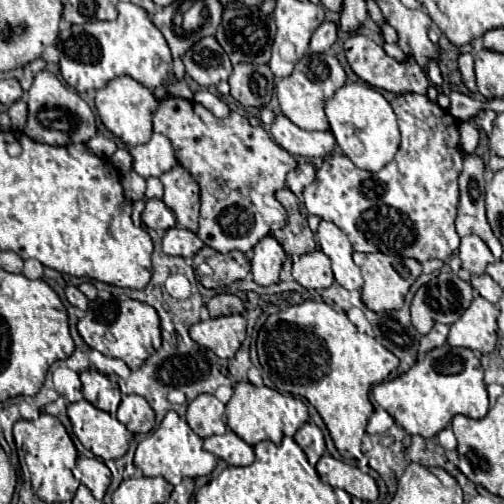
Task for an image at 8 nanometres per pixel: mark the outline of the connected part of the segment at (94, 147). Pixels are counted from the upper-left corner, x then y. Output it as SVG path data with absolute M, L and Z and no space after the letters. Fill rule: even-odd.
M103 135L93 137L93 139L87 143L87 147L89 147L89 151L93 151L95 155L101 155L101 157L105 157L105 159L109 159L109 157L117 151L117 143L115 143L115 139L111 139L111 137L103 137Z

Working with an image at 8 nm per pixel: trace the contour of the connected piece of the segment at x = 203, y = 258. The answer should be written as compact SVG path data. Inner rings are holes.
M207 245L193 257L193 263L195 263L195 271L199 273L201 285L211 287L211 289L225 287L225 285L231 285L233 281L245 279L247 273L251 271L249 259L245 253L229 251L223 255ZM205 265L211 269L209 275L203 273Z

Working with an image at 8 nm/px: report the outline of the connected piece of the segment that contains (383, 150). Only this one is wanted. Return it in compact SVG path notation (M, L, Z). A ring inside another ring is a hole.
M345 83L335 95L327 101L325 113L329 117L331 133L337 139L339 149L359 167L367 171L383 169L399 149L399 127L397 115L391 109L389 101L367 83Z

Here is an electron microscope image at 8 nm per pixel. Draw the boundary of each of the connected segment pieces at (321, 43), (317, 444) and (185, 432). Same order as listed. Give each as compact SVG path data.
M327 21L327 23L321 23L317 27L317 31L313 33L311 37L311 51L315 53L325 53L329 51L329 47L335 43L337 39L337 25L333 21Z
M307 421L307 423L295 433L295 441L297 441L297 445L305 451L309 463L313 463L313 465L319 461L319 457L321 457L323 451L325 451L323 433L321 433L321 429L319 429L315 423L311 423L311 421Z
M169 411L161 425L137 445L135 465L147 477L163 477L171 485L179 485L183 477L209 475L215 469L217 461L209 451L203 449L203 439L187 425L187 421L183 421L175 411Z

